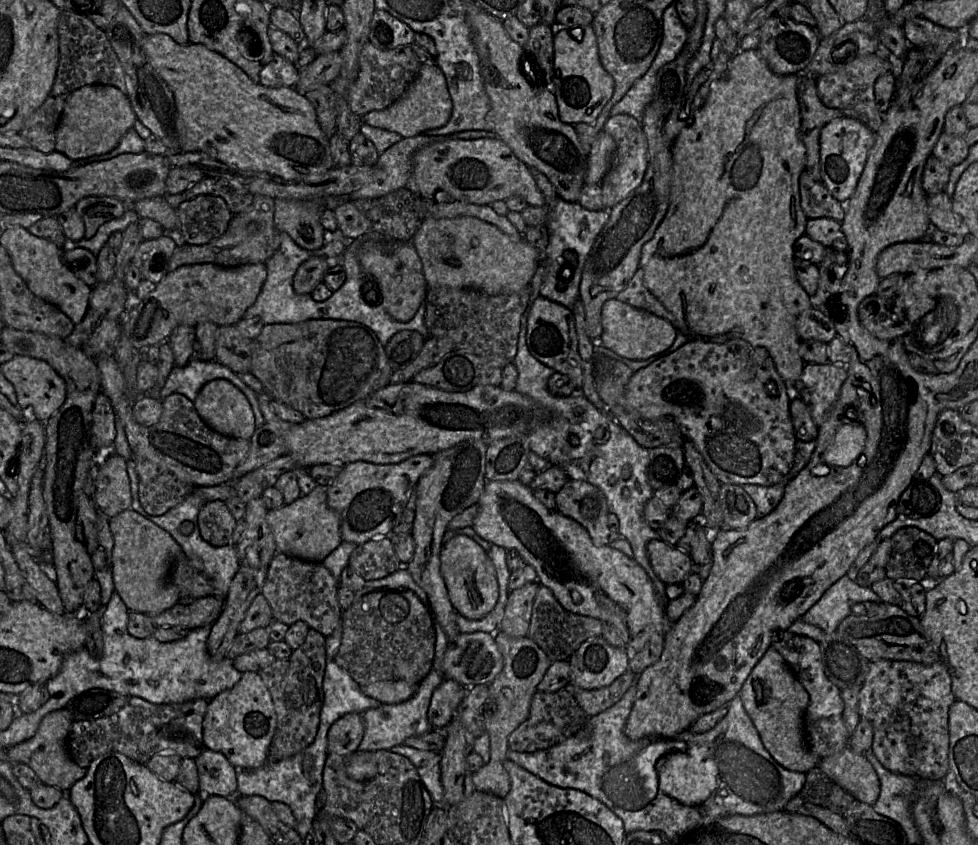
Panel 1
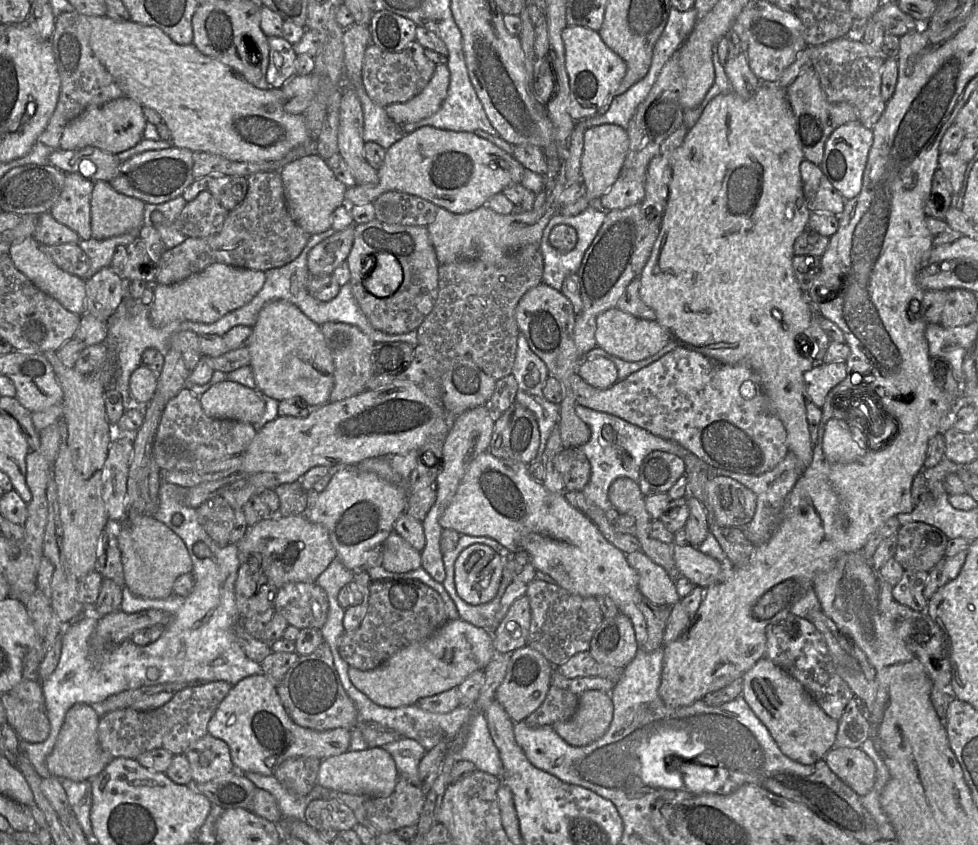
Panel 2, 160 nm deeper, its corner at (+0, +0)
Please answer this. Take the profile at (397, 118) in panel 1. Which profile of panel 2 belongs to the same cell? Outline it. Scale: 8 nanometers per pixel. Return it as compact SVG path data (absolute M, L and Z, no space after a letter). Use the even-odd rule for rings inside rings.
M437 64L432 78L419 94L404 103L389 104L385 111L398 125L420 121L440 109L449 84L449 68L445 64Z

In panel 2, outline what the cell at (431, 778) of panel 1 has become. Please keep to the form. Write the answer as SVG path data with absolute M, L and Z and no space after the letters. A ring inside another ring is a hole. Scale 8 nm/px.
M401 737L382 747L392 756L398 775L420 787L418 766L426 749L416 740L407 737Z

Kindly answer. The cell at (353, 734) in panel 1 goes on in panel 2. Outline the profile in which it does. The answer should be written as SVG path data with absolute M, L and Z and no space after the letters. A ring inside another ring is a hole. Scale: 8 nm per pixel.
M265 675L248 676L232 686L227 696L218 705L207 726L208 734L227 743L230 749L233 772L254 772L273 776L279 765L290 758L313 757L319 760L349 751L351 730L334 728L317 731L301 727L293 722L286 712L275 687Z

